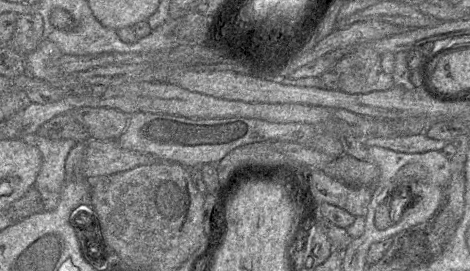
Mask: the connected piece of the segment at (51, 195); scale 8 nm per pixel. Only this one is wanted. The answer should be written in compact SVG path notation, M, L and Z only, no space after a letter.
M36 135L30 139L42 155L42 165L33 187L41 194L44 211L52 211L59 203L61 188L66 180L66 158L77 142L72 139L51 140Z

